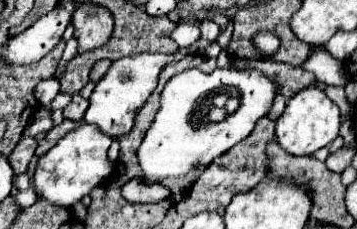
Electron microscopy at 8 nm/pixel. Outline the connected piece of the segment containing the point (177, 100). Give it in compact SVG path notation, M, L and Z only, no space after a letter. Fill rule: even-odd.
M189 69L173 77L161 95L161 109L145 135L139 147L139 165L145 173L145 183L157 183L161 177L167 175L185 175L201 165L209 165L215 157L223 155L227 149L237 145L239 141L247 139L253 131L255 123L265 117L273 105L273 97L277 95L277 85L265 77L257 69L215 69L213 73L203 73L197 69ZM219 87L235 87L239 89L241 105L235 113L227 115L219 123L195 123L193 115L197 111L199 101L207 99Z

